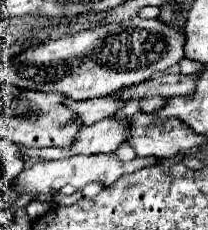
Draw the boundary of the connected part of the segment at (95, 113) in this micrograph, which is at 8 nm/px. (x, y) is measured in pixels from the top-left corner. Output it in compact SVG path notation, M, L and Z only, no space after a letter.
M64 97L62 101L74 115L82 119L82 125L94 125L100 119L110 117L114 109L122 109L126 105L124 101L114 101L114 97L100 97L100 99L86 99L86 101L74 101Z

